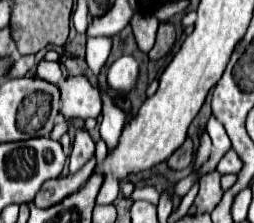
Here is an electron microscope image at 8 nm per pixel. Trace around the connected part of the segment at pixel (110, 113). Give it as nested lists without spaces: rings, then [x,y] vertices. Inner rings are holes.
[[[103,88],[101,90],[101,98],[103,98],[103,118],[99,124],[101,130],[101,138],[105,140],[109,152],[115,150],[121,130],[123,130],[123,122],[125,122],[125,112],[119,106],[113,106],[109,92]]]

